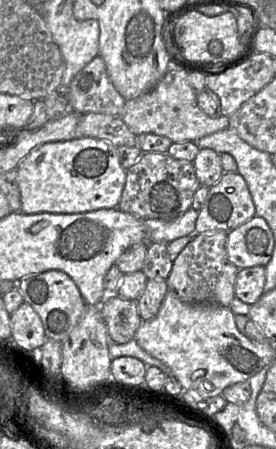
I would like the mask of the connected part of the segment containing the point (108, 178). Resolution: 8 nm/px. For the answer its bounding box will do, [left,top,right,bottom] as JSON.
[16,137,126,214]

